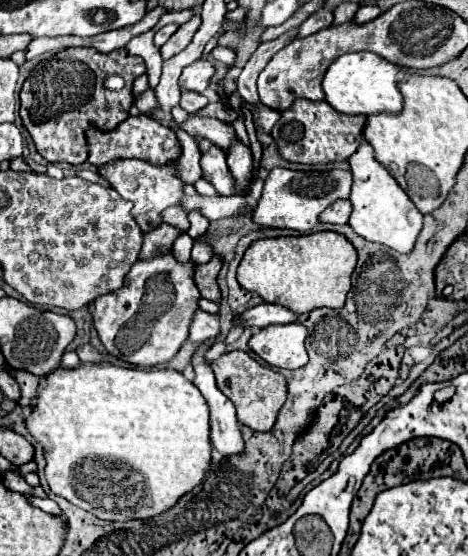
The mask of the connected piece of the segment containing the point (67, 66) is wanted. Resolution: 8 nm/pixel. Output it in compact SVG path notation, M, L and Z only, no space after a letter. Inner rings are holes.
M70 47L38 63L20 91L20 117L38 153L50 163L84 163L88 159L84 129L88 125L96 125L102 131L118 127L134 105L132 81L144 71L144 61L140 57L130 57L124 49L104 55L90 47ZM110 75L120 75L124 79L120 91L112 91L104 85Z

